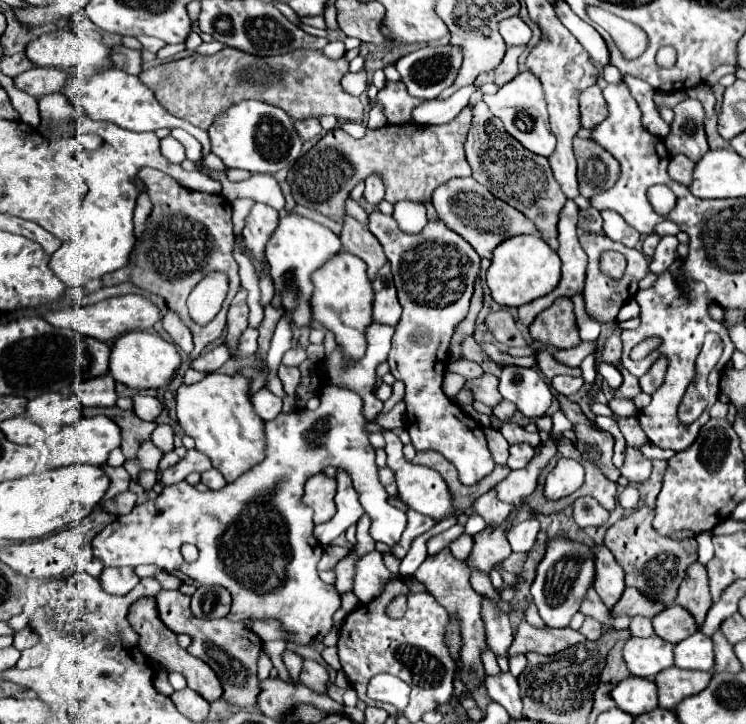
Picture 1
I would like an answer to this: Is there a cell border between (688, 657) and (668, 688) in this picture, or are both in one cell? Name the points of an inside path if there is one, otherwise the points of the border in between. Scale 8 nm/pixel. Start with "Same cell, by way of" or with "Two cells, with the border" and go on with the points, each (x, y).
Two cells, with the border (674, 665), (677, 668), (682, 668), (683, 670), (711, 671)

